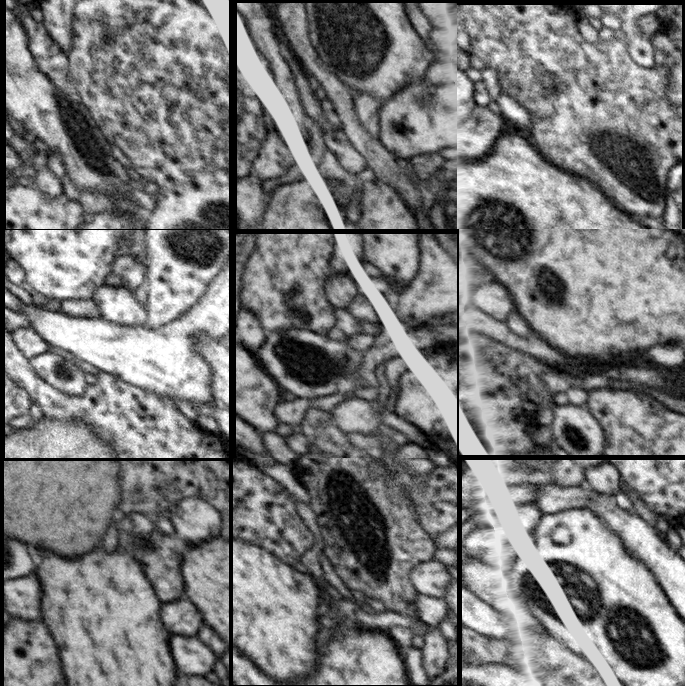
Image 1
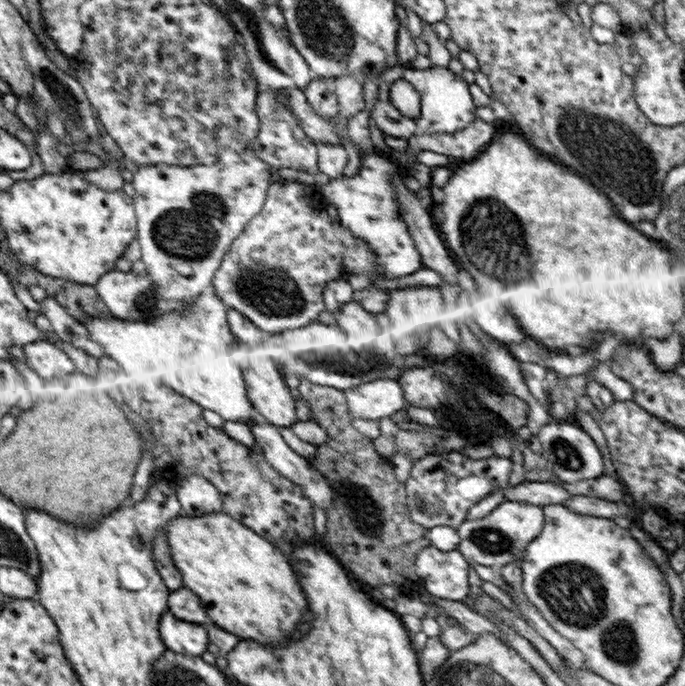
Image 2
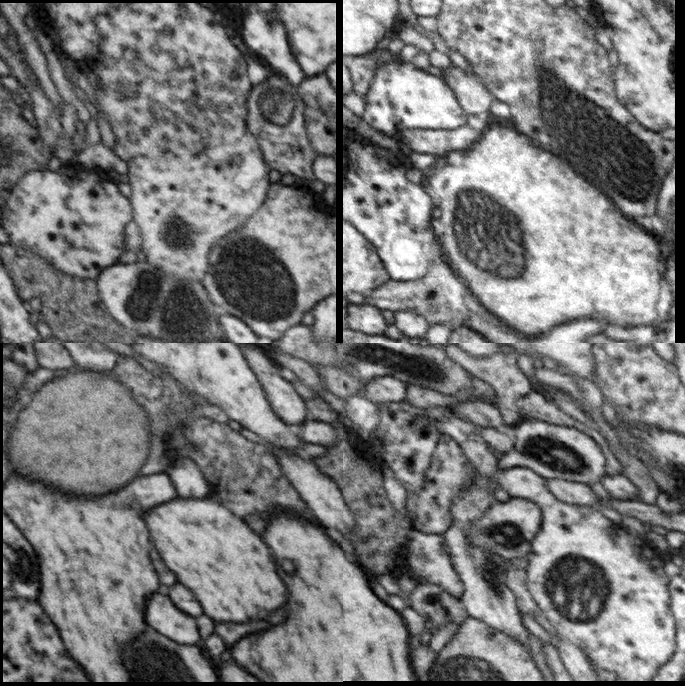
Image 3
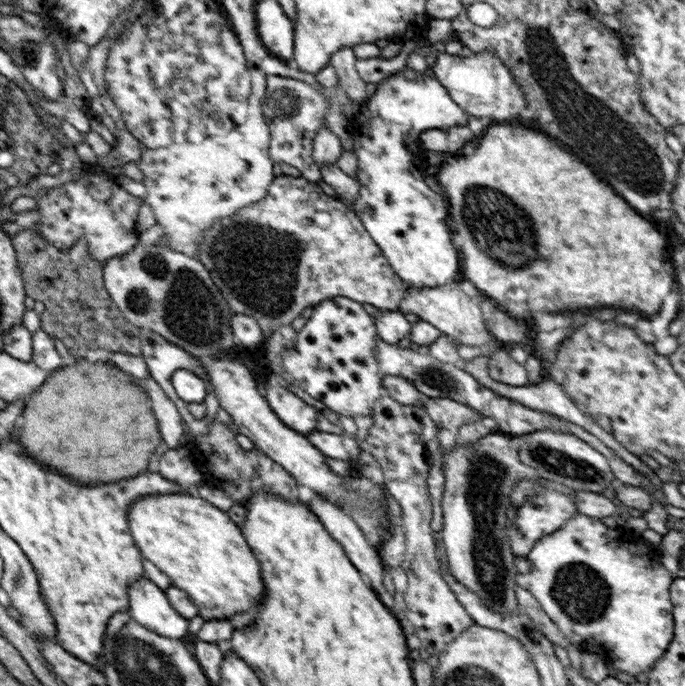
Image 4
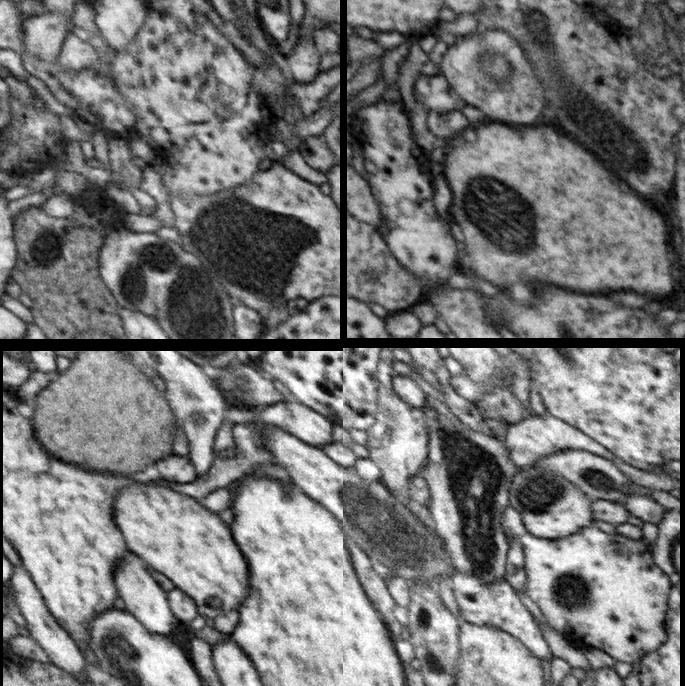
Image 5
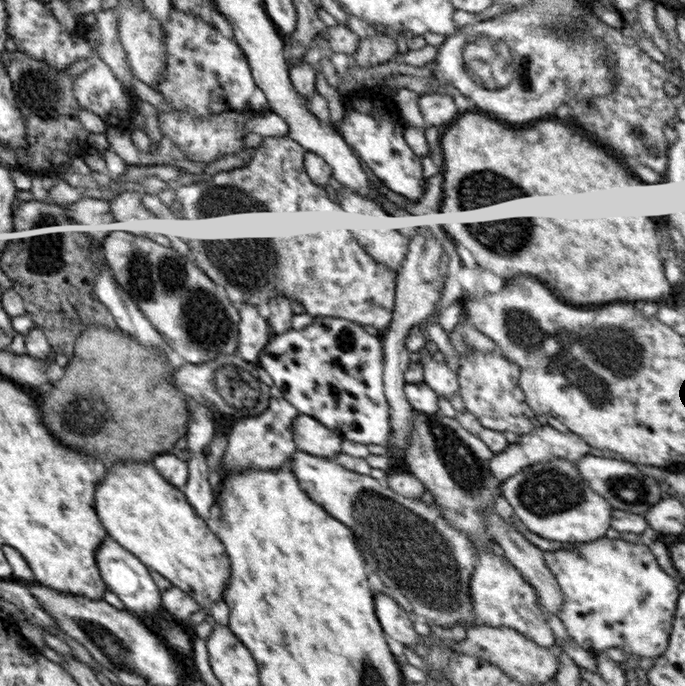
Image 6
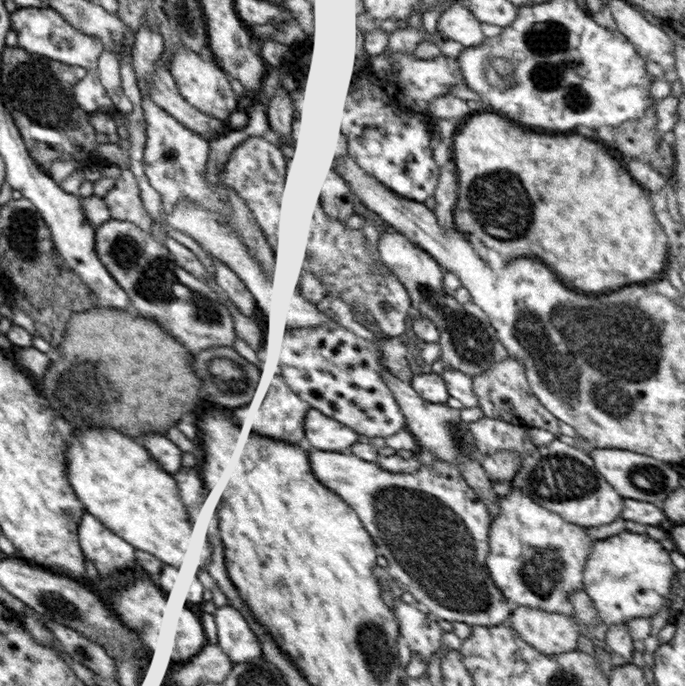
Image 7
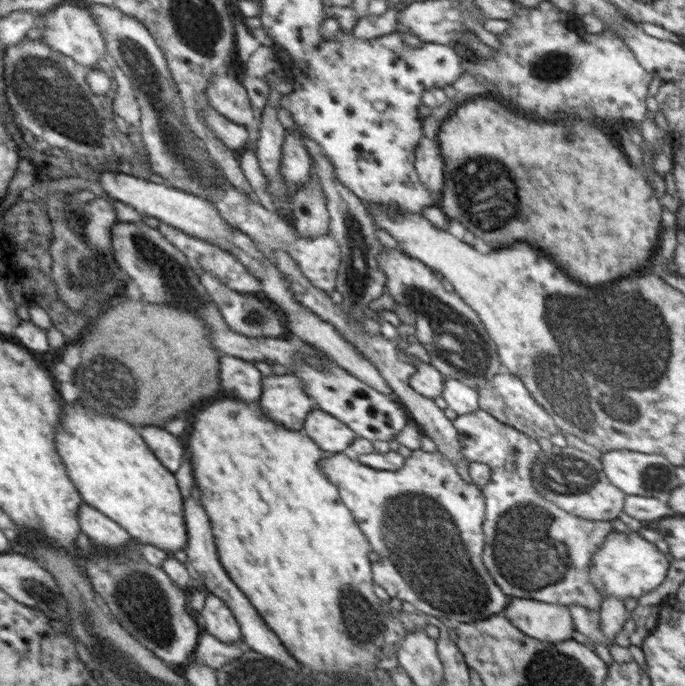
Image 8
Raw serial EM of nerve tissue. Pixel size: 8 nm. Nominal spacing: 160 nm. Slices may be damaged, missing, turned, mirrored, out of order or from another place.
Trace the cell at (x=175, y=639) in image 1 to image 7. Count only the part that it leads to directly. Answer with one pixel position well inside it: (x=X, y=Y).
(x=110, y=554)

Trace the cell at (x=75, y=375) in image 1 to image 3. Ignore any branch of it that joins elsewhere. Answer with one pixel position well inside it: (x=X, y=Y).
(x=52, y=355)

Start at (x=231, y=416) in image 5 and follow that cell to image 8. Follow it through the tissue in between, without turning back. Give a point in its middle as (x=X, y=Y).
(x=332, y=436)

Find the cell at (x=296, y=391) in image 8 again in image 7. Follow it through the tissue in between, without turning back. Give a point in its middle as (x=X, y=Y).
(x=280, y=416)

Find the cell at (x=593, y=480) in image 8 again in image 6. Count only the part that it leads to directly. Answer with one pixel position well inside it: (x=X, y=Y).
(x=551, y=499)

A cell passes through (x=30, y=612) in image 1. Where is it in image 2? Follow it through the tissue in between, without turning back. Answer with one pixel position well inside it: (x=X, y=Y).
(x=17, y=583)

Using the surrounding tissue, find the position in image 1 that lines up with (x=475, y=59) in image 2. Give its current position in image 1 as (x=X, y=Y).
(x=479, y=55)

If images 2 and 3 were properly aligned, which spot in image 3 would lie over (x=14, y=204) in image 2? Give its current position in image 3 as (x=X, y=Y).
(x=11, y=205)

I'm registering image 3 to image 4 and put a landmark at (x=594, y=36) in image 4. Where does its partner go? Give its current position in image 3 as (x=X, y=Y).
(x=583, y=35)

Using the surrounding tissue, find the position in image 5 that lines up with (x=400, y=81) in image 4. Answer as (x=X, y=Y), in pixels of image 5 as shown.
(x=404, y=75)

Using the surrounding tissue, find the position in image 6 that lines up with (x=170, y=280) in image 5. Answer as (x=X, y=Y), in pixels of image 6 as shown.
(x=173, y=291)

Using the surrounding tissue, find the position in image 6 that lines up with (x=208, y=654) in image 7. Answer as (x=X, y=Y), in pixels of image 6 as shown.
(x=202, y=666)

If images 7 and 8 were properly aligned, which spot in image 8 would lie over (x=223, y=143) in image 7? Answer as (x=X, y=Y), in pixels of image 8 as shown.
(x=239, y=147)

